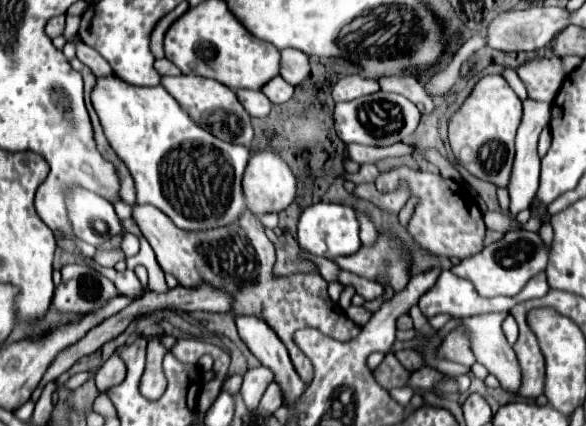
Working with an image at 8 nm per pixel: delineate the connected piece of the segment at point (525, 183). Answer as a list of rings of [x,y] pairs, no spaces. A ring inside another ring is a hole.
[[[523,100],[523,120],[517,130],[517,154],[515,154],[515,164],[513,164],[513,176],[509,184],[509,196],[511,196],[511,216],[517,216],[521,210],[531,208],[531,200],[537,194],[539,188],[539,156],[537,156],[537,140],[543,128],[549,126],[551,120],[551,104],[547,102],[537,102],[537,100]]]

